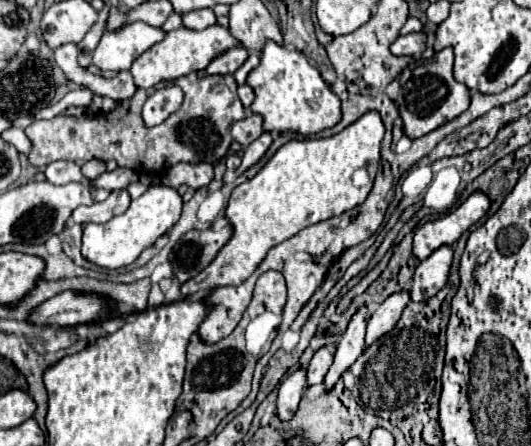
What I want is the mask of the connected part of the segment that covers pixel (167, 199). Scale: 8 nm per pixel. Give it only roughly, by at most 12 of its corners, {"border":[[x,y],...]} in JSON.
{"border":[[151,186],[123,214],[83,228],[81,252],[129,266],[179,220],[175,188]]}

